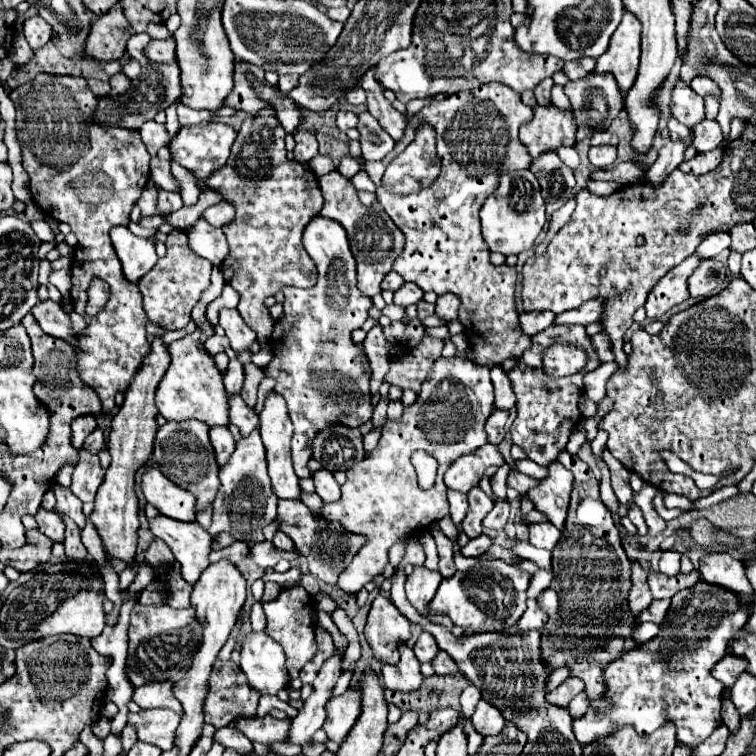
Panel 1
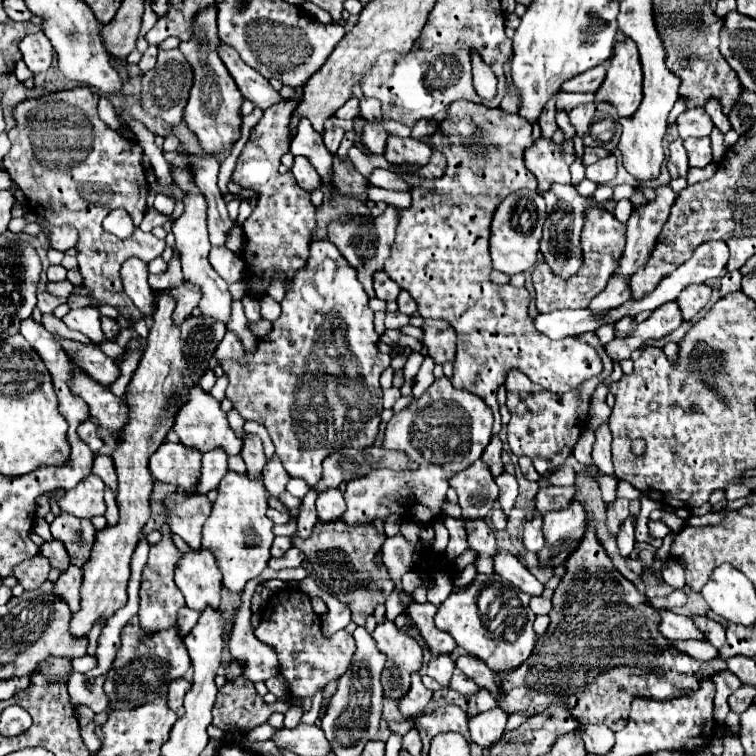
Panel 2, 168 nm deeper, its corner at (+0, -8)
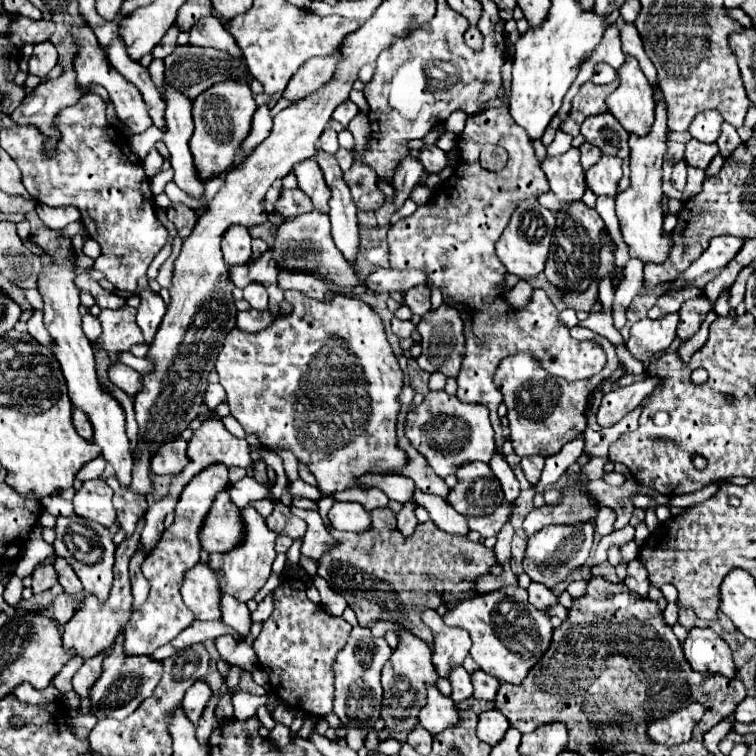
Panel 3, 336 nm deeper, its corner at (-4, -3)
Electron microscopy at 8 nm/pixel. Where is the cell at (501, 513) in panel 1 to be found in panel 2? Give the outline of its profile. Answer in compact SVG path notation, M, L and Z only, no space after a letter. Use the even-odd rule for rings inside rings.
M503 472L503 474L499 474L495 478L495 482L499 486L499 498L497 498L497 502L499 502L501 510L509 516L509 512L511 512L511 508L515 504L515 498L517 498L517 480L515 480L515 476Z

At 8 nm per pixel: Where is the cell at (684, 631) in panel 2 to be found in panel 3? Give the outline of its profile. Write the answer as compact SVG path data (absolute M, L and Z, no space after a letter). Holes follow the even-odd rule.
M691 629L683 651L685 659L697 673L723 677L735 677L737 673L729 645L711 629Z

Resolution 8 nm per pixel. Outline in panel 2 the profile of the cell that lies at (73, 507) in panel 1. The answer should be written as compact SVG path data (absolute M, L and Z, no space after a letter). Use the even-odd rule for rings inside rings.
M61 510L61 514L51 522L51 534L65 544L71 556L71 564L83 566L87 562L91 546L95 542L95 526L91 524L91 520L77 518Z

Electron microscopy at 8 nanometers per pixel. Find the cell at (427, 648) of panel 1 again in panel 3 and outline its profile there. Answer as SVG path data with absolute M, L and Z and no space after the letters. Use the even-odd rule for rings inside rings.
M455 667L449 675L449 681L453 685L453 693L451 693L451 699L455 703L461 703L465 699L469 699L473 695L473 685L471 685L471 677L469 673L463 669L463 667Z

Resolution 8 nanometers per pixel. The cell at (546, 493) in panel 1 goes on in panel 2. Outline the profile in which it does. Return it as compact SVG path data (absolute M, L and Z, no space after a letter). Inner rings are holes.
M571 502L565 510L543 514L545 548L537 552L539 560L549 566L559 566L577 548L585 532L585 510L581 502Z

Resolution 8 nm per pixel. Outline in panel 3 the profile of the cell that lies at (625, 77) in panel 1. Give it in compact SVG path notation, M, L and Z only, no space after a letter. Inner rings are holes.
M627 57L617 73L621 85L607 97L609 111L629 133L647 135L655 121L653 89L633 57Z

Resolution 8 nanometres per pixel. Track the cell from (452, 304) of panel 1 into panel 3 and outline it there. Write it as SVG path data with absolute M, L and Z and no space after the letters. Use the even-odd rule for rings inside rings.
M441 303L435 311L429 311L425 317L421 317L421 323L417 325L423 341L421 341L421 355L417 359L419 367L427 373L443 373L445 377L457 377L461 369L461 361L465 357L465 337L463 337L463 321L457 313L457 309L449 309L449 305Z

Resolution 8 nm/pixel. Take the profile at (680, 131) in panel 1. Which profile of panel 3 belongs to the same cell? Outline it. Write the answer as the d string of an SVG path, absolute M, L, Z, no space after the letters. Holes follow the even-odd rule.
M677 161L673 165L673 175L671 175L671 185L675 189L683 189L685 187L685 177L687 177L687 163L685 161Z

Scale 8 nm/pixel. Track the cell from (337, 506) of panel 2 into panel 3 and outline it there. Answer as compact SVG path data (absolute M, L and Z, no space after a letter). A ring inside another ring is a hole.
M333 503L329 511L329 521L333 529L363 533L369 531L371 517L369 511L365 511L359 503Z

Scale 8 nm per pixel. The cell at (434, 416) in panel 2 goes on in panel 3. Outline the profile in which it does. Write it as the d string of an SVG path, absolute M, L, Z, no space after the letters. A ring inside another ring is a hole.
M445 391L429 393L421 405L413 405L407 411L405 435L439 477L447 477L471 461L489 463L495 453L495 433L489 421L489 409L485 409L485 405L461 403Z

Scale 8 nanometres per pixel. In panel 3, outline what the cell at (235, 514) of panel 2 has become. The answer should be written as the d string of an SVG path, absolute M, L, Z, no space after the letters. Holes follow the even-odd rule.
M243 507L241 509L241 515L243 515L243 521L245 521L245 543L235 547L233 551L225 553L225 555L217 555L217 553L211 553L211 559L209 559L209 567L213 571L221 571L223 577L219 581L219 587L237 597L239 601L249 601L255 597L255 593L267 583L269 575L271 575L271 565L275 561L275 539L277 539L277 533L273 533L267 525L265 525L265 519L251 507Z

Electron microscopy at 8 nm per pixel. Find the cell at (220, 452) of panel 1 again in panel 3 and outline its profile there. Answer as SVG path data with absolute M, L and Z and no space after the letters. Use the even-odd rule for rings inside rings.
M211 465L211 469L205 469L197 477L193 477L193 481L181 493L181 499L175 507L175 523L169 529L165 529L155 549L151 549L151 553L141 563L141 571L149 581L151 589L147 601L133 611L125 627L125 655L151 655L157 647L173 641L183 629L187 629L193 623L195 617L183 603L179 589L183 585L185 571L199 563L201 521L205 521L213 505L213 497L217 497L219 491L227 489L227 485L227 467Z

